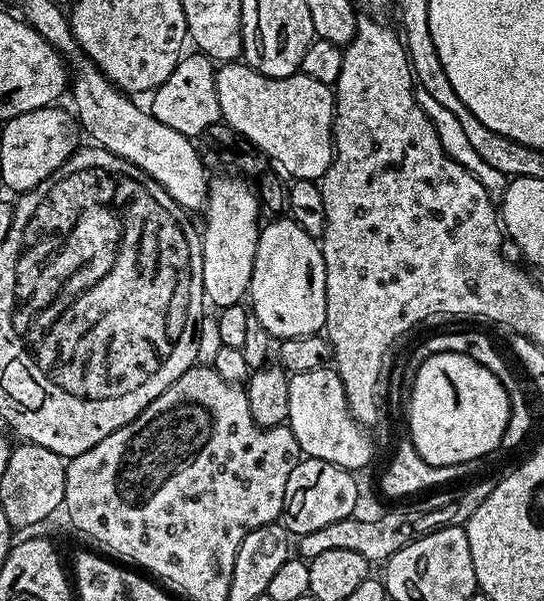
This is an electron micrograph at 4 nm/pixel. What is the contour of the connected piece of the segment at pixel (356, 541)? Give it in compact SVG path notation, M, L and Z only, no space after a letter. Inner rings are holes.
M493 477L484 479L479 479L474 482L476 484L471 483L465 487L465 490L470 493L470 502L462 502L462 506L454 506L451 500L446 500L438 508L422 513L414 510L406 512L388 510L385 511L380 520L375 520L375 522L356 520L352 517L345 518L333 524L328 524L325 528L301 535L296 542L297 553L300 558L309 560L320 556L323 552L341 548L359 553L360 556L364 556L372 564L385 563L395 552L414 541L417 537L429 534L431 531L444 526L465 525L467 520L471 518L472 513L476 512L477 508L480 508L484 500L492 494L492 490L495 488L496 480Z

